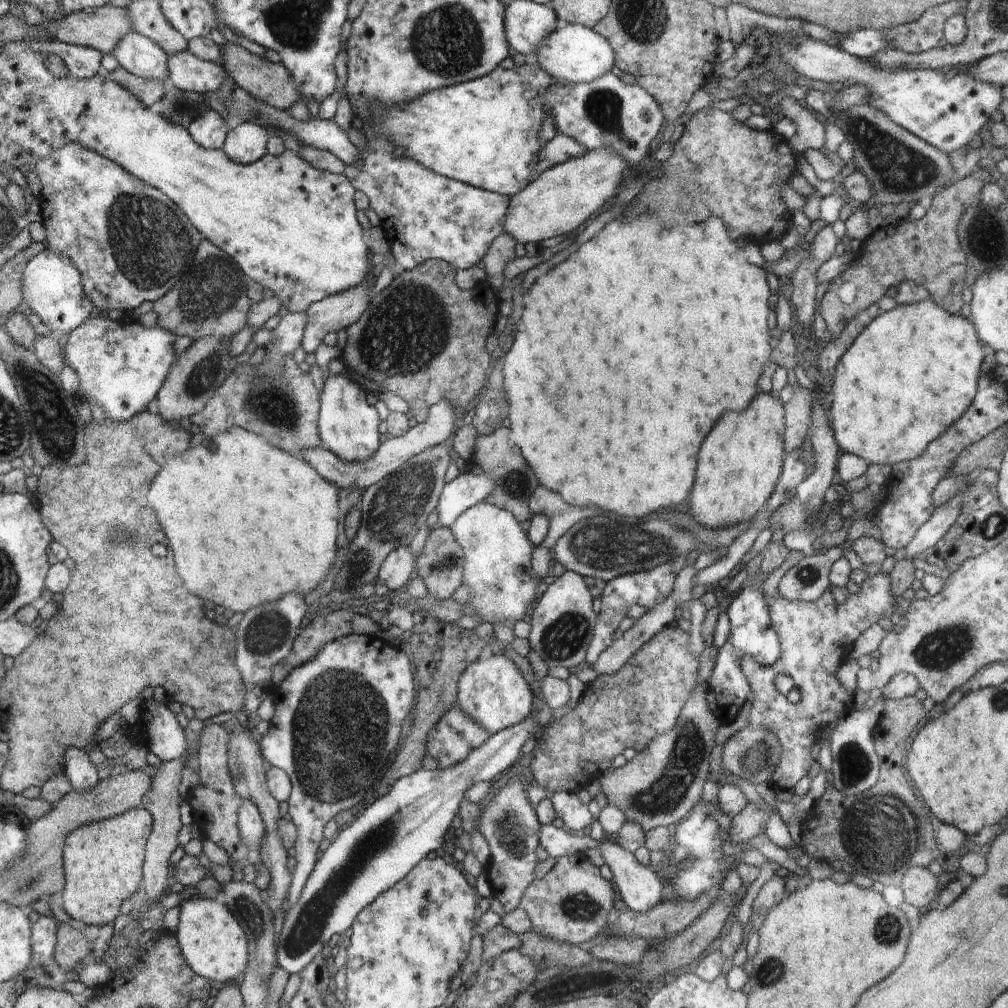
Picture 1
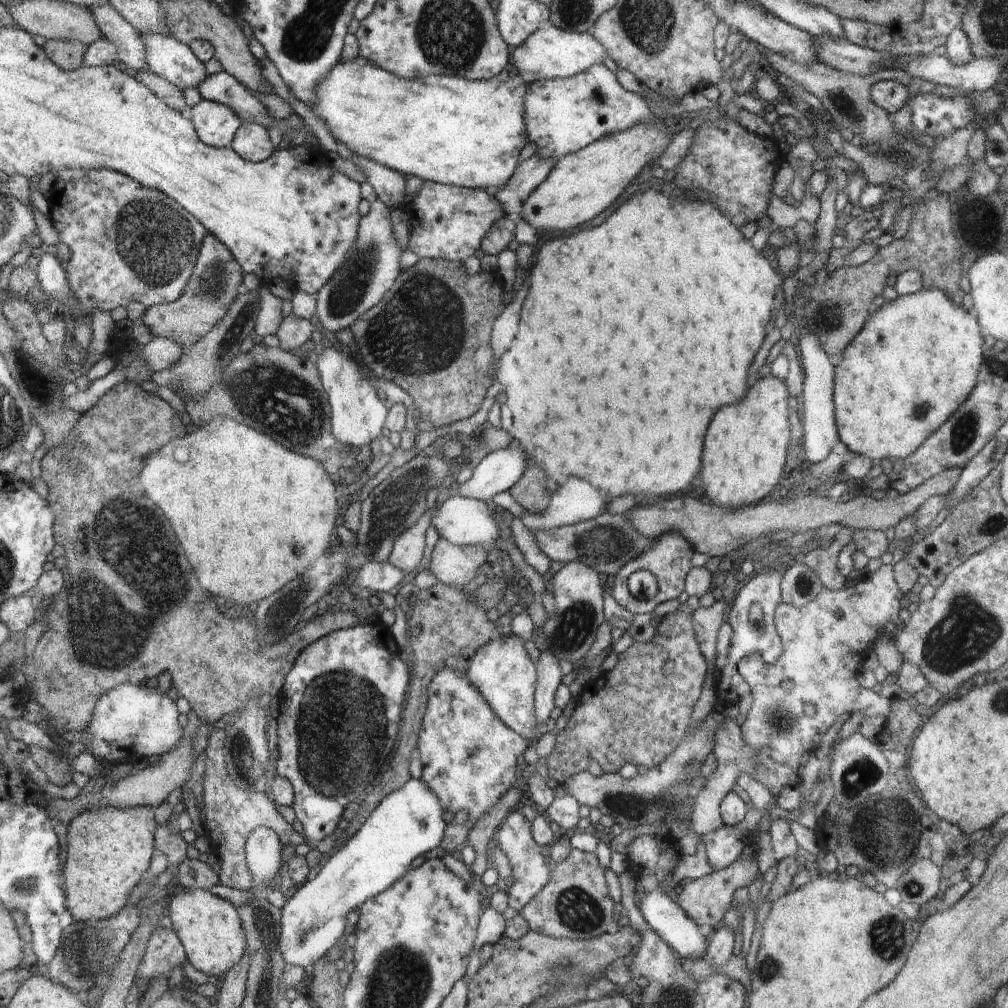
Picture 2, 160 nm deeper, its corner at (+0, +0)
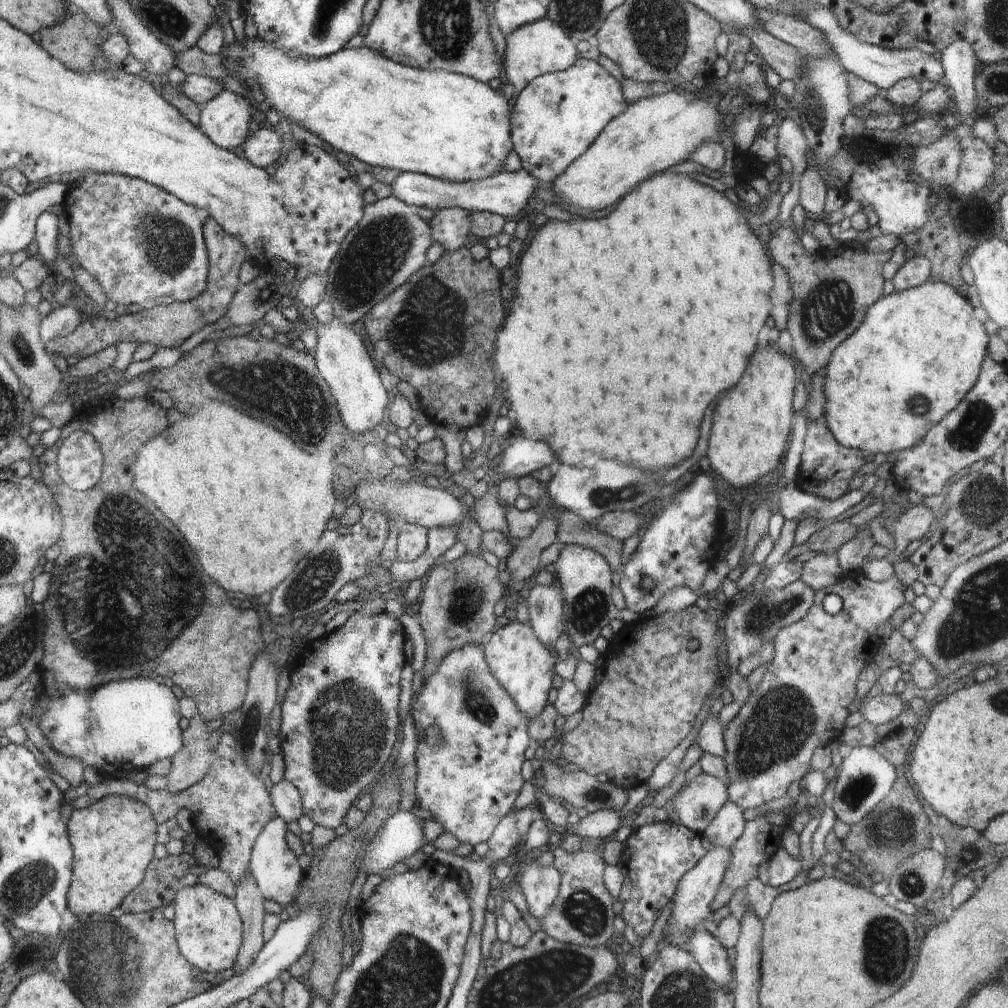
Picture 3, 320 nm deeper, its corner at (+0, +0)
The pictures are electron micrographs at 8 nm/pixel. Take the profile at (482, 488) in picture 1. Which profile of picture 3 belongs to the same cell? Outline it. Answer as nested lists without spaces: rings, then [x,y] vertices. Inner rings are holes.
[[[514,438],[513,442],[500,454],[500,470],[504,479],[507,477],[519,480],[533,470],[544,466],[550,466],[556,456],[552,448],[546,442],[540,440],[526,440],[526,438]]]

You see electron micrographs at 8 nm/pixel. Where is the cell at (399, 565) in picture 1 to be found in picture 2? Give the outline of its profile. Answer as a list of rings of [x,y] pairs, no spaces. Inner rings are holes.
[[[428,509],[410,528],[404,529],[394,541],[389,560],[406,574],[425,562],[426,530],[431,525],[434,509]]]

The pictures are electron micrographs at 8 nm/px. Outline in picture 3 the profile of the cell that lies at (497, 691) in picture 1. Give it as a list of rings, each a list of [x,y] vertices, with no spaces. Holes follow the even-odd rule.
[[[507,621],[498,631],[488,636],[484,650],[493,675],[517,702],[520,710],[527,717],[540,714],[552,688],[552,670],[556,660],[554,654],[537,637],[533,626],[529,622]]]

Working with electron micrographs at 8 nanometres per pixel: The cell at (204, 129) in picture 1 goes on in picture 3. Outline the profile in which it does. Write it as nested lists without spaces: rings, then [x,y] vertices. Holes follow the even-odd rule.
[[[224,89],[200,107],[199,128],[223,149],[240,151],[248,138],[248,124],[252,120],[246,98]]]

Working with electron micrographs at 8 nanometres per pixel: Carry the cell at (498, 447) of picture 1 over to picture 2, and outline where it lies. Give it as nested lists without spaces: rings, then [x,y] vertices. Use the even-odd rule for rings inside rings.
[[[528,458],[528,466],[520,480],[509,488],[509,492],[520,506],[529,513],[542,515],[551,502],[551,492],[546,488],[546,474]]]

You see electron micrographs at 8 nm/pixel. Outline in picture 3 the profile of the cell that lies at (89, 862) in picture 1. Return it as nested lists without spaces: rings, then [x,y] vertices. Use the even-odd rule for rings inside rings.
[[[106,795],[86,808],[73,810],[69,830],[75,850],[75,874],[68,908],[74,914],[103,918],[146,878],[156,846],[156,820],[150,809],[133,797]]]

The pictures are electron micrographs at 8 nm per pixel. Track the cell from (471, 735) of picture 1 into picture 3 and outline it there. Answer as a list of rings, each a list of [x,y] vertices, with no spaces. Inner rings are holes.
[[[468,645],[450,651],[439,667],[427,678],[417,696],[411,700],[414,710],[414,728],[417,736],[415,762],[418,772],[415,782],[416,805],[432,814],[445,831],[459,842],[471,844],[487,842],[500,822],[514,806],[522,788],[520,766],[524,762],[524,750],[528,748],[528,717],[520,710],[517,702],[493,675],[485,657],[484,645]],[[437,728],[443,736],[443,745],[438,749],[425,741],[425,730]]]

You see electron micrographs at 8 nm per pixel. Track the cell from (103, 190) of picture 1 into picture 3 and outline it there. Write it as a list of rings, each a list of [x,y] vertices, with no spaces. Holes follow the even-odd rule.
[[[92,173],[68,185],[60,210],[68,216],[76,264],[101,284],[107,300],[149,309],[191,301],[207,290],[204,214],[174,193],[131,176]]]

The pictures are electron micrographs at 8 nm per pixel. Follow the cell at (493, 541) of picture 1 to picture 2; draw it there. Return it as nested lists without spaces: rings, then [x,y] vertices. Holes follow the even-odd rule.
[[[456,494],[447,499],[437,510],[433,509],[435,512],[431,525],[436,528],[441,537],[451,541],[453,545],[482,545],[487,548],[487,552],[494,549],[500,530],[494,520],[491,503]]]

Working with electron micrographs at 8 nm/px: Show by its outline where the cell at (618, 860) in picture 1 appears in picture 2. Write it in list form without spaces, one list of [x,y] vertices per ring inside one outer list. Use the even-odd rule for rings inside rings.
[[[659,887],[645,894],[647,894],[647,896],[642,899],[642,903],[638,908],[644,920],[648,922],[650,927],[652,927],[658,935],[666,940],[667,945],[673,952],[677,952],[680,957],[690,961],[705,958],[710,939],[709,937],[704,937],[698,931],[697,922],[691,916],[688,916],[687,912],[680,905],[674,903],[667,895],[662,894]]]

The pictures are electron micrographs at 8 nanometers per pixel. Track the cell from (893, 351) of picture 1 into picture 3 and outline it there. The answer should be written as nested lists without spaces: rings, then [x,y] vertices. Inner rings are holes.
[[[928,280],[920,286],[903,291],[895,290],[887,296],[880,297],[874,304],[868,307],[865,319],[856,329],[856,332],[853,332],[833,350],[829,358],[829,363],[823,371],[825,378],[823,391],[825,394],[824,418],[826,426],[838,441],[838,444],[858,449],[866,454],[870,452],[874,454],[878,452],[888,454],[917,445],[924,438],[930,426],[937,423],[944,415],[947,415],[948,411],[954,410],[958,406],[958,403],[966,396],[966,393],[976,384],[981,371],[981,364],[983,363],[984,357],[987,355],[989,337],[983,325],[983,317],[972,307],[966,297],[963,297],[954,287],[946,283],[934,283],[932,280]],[[876,394],[878,394],[878,406],[880,406],[880,402],[884,402],[884,400],[890,402],[890,406],[892,406],[892,402],[894,402],[894,408],[898,408],[898,416],[884,416],[884,414],[888,414],[888,412],[884,412],[884,408],[878,408],[876,420],[874,420],[874,416],[872,416],[872,414],[874,414],[874,408],[872,408],[872,406],[874,406]]]

